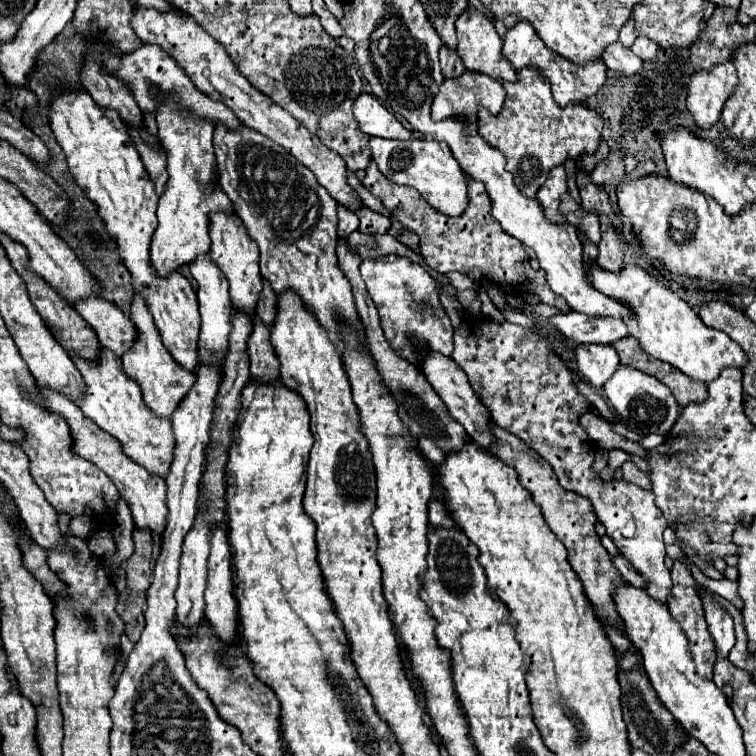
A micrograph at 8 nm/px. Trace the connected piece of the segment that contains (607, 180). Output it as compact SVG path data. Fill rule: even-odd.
M611 150L607 160L597 164L597 168L591 172L591 182L597 186L605 186L609 190L609 184L617 184L625 180L625 168L623 168L623 152Z

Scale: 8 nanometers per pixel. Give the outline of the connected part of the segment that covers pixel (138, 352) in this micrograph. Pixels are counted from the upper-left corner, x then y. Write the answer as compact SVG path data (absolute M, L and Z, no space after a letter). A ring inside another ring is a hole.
M135 296L133 306L131 306L131 320L135 322L139 336L135 340L135 346L121 358L123 360L123 370L127 376L131 376L143 390L143 400L151 408L151 412L159 418L173 418L175 410L179 408L179 402L187 396L187 390L195 384L195 372L185 370L179 362L173 360L173 356L165 350L159 330L153 324L153 318L145 306L145 300L141 296Z

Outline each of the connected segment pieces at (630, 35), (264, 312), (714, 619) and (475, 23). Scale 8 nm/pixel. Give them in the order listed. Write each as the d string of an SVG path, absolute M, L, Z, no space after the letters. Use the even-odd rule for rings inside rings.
M629 20L627 26L623 26L623 30L621 30L621 34L619 34L619 42L621 42L625 48L629 48L629 46L635 42L635 38L637 38L637 34L635 34L635 30L633 30L633 20Z
M263 282L263 292L261 292L259 304L257 304L257 314L261 316L261 320L269 328L275 324L275 316L277 316L277 294L271 290L271 286L267 282Z
M709 594L703 596L703 610L705 610L705 618L707 618L707 624L709 624L711 638L715 642L715 652L719 656L727 658L731 648L735 646L733 620L715 600L711 600Z
M469 8L459 16L455 26L457 26L457 42L459 42L457 54L463 60L467 72L481 72L481 74L487 74L487 76L491 76L495 80L501 80L501 82L503 80L515 82L517 72L507 60L503 60L503 54L501 54L503 40L499 38L495 26L491 24L491 20L485 14L481 14L479 10Z

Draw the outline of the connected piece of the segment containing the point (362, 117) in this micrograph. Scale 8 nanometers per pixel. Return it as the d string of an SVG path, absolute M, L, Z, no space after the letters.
M361 94L353 104L355 120L359 122L359 130L369 136L379 138L395 138L395 140L409 140L411 132L403 128L403 124L385 110L379 100L371 94Z

